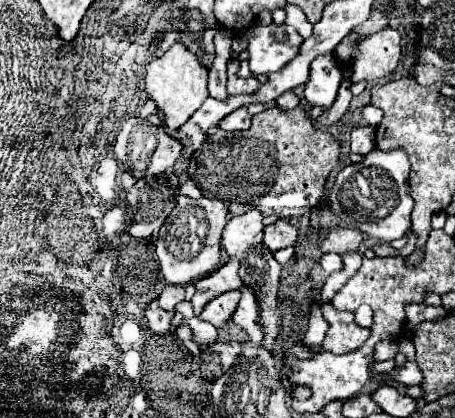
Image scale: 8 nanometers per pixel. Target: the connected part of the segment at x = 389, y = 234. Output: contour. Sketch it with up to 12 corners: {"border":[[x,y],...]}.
{"border":[[374,148],[336,176],[344,226],[390,244],[410,230],[402,150]]}

